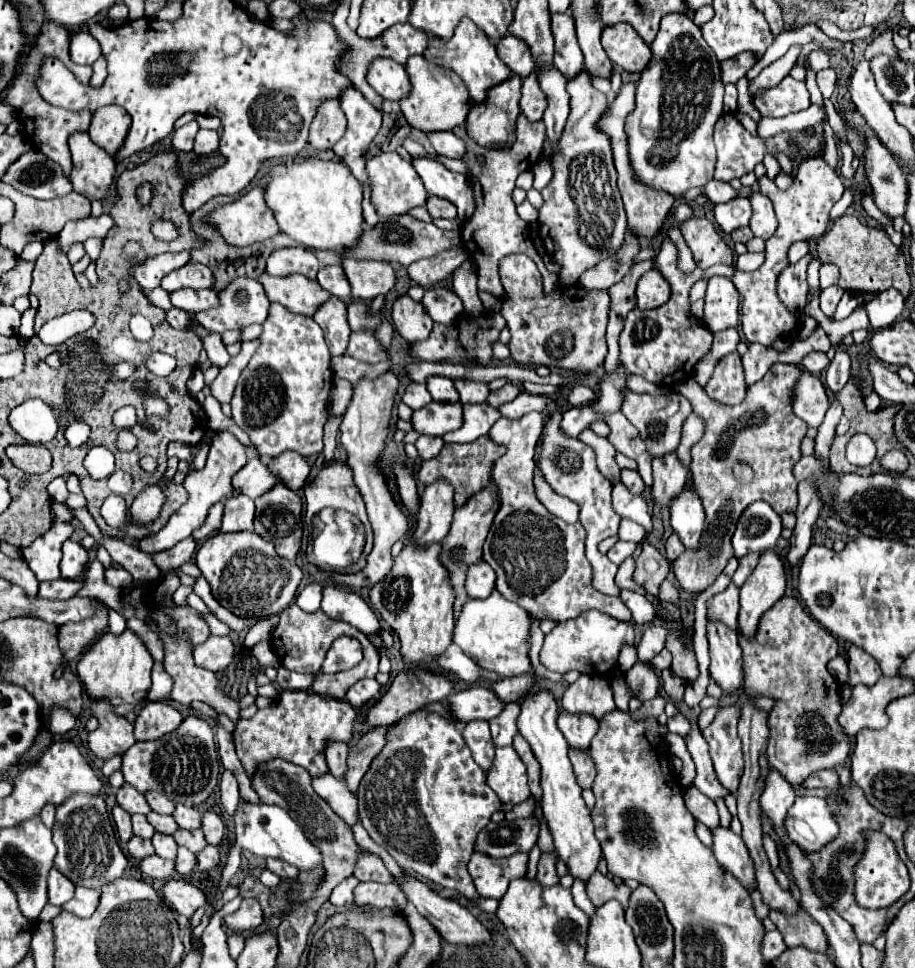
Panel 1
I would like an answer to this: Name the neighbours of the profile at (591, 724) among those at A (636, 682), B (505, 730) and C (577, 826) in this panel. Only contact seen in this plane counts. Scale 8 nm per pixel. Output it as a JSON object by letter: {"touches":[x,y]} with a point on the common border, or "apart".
{"A":"apart","B":"apart","C":{"touches":[561,730]}}

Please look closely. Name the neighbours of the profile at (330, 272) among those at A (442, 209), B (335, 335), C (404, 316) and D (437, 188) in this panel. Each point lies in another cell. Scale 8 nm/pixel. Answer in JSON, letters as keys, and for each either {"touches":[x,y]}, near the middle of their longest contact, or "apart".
{"A":"apart","B":{"touches":[339,298]},"C":"apart","D":"apart"}

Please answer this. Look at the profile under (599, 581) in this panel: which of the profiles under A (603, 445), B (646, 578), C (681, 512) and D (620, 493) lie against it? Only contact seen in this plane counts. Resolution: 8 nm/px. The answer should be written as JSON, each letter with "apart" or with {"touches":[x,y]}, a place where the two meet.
{"A":{"touches":[595,459]},"B":"apart","C":"apart","D":{"touches":[611,503]}}

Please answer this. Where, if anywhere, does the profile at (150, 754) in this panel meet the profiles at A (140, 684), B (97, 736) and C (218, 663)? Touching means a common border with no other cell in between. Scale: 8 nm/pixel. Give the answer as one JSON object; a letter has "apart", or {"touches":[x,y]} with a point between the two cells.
{"A":"apart","B":{"touches":[129,747]},"C":"apart"}

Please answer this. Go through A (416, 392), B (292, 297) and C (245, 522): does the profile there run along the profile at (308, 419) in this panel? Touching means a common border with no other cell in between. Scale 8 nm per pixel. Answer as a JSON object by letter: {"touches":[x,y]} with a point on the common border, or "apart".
{"A":"apart","B":{"touches":[292,310]},"C":"apart"}

